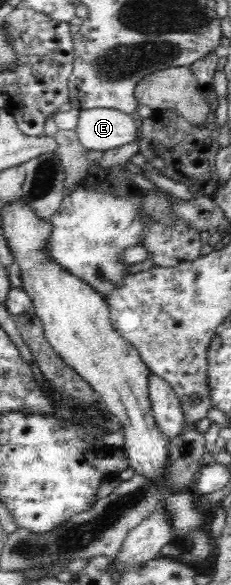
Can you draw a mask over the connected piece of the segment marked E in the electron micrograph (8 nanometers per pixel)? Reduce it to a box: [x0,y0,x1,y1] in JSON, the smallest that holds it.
[76,108,139,152]

